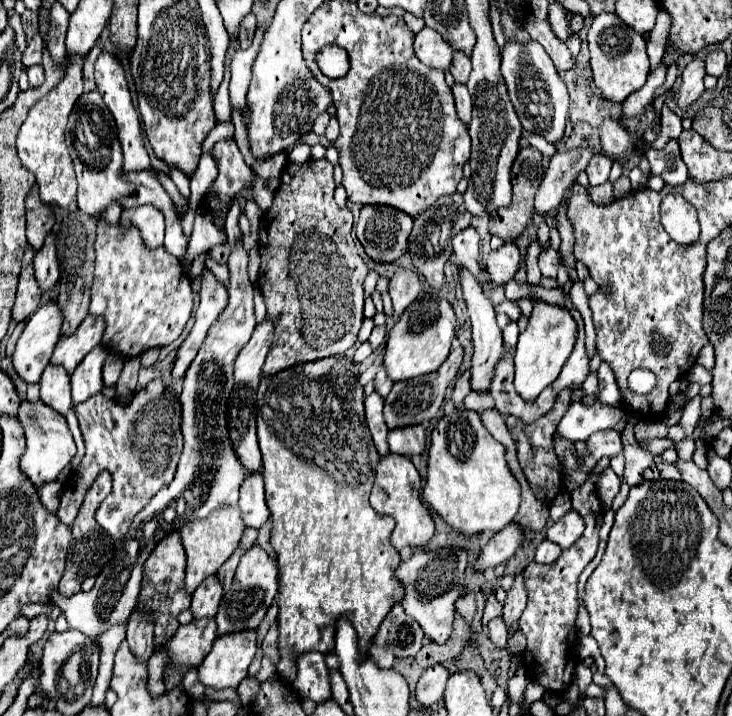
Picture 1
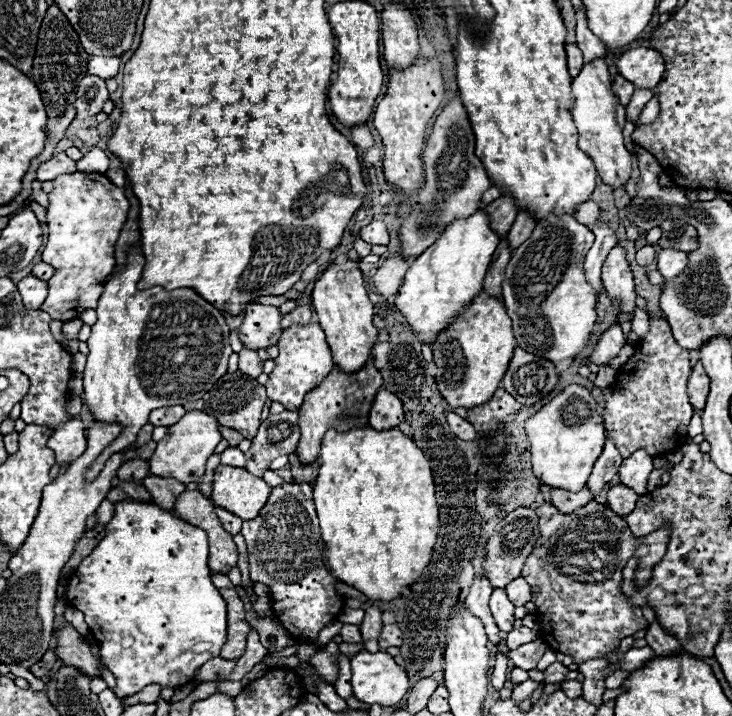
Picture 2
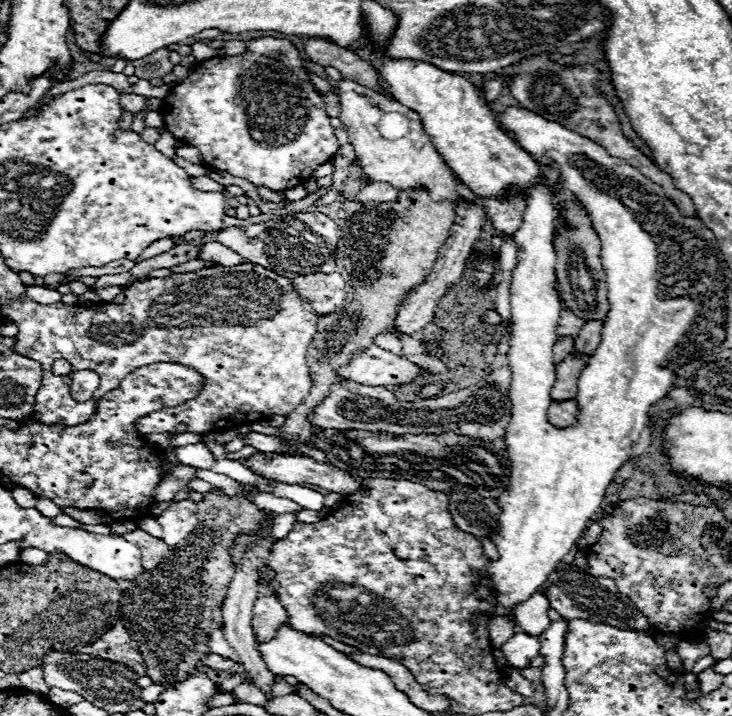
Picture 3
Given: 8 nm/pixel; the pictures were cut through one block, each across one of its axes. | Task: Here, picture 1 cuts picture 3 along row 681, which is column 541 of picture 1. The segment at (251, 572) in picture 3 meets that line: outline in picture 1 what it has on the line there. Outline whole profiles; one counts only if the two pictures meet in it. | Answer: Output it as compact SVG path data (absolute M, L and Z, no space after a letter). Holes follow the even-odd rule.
M552 248L542 250L542 254L540 254L540 258L538 258L538 266L540 266L542 276L556 278L558 264L560 264L560 256L558 256L558 252L556 252L556 250L552 250Z

